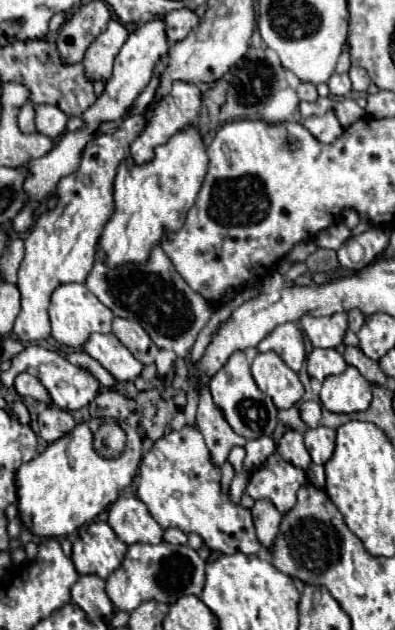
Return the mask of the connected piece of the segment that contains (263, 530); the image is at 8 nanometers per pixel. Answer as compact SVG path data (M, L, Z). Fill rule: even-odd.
M257 500L255 506L251 508L251 514L253 514L255 532L257 532L259 542L263 544L265 550L271 550L283 516L275 510L275 506L269 500Z

